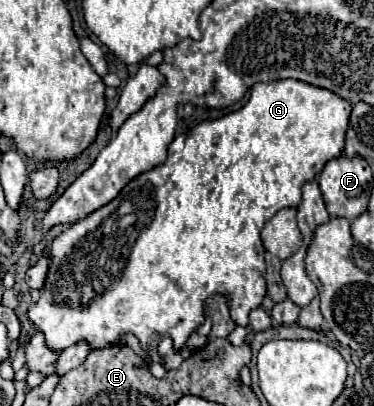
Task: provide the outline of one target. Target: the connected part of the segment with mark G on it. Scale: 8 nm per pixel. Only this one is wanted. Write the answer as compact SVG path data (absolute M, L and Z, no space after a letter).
M286 78L286 80L276 80L276 82L256 82L252 86L250 100L240 110L230 112L216 120L200 122L192 130L178 134L172 140L172 144L168 146L168 158L164 164L136 176L132 182L128 182L122 188L122 192L114 200L110 200L96 212L88 214L86 218L78 220L76 224L72 224L64 234L60 234L50 244L50 276L46 278L42 298L28 310L30 320L36 324L36 328L40 332L44 332L50 348L64 350L82 338L86 338L92 348L106 348L112 342L120 342L120 334L134 332L136 338L140 340L140 344L150 352L150 358L154 362L162 362L162 358L156 354L156 344L162 338L170 336L174 340L174 346L182 348L184 342L188 340L188 336L204 322L204 300L212 294L226 294L230 298L232 320L240 326L248 326L250 310L258 308L266 294L266 280L264 280L264 252L266 250L260 240L260 228L280 208L296 208L302 200L300 198L302 186L306 182L312 182L316 178L316 172L320 172L328 160L342 156L350 112L352 112L352 104L348 100L340 98L338 94L334 94L326 88L318 88L314 84L302 82L302 80Z

